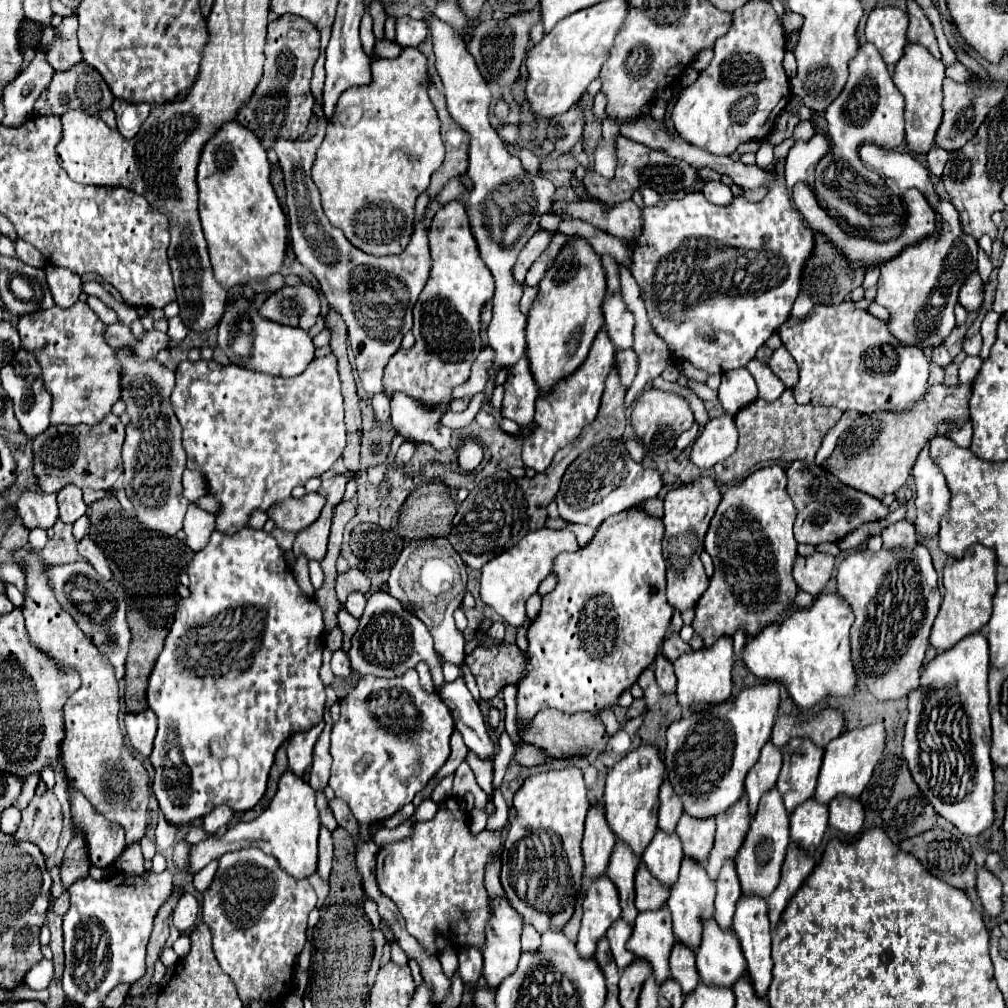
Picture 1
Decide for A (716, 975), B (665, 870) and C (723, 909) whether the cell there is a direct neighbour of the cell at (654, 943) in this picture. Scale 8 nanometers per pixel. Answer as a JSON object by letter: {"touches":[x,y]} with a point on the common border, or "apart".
{"A":"apart","B":"apart","C":"apart"}

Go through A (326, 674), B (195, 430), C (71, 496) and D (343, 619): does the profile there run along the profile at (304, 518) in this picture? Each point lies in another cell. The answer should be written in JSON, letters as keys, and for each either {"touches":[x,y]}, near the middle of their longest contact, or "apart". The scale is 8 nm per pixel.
{"A":"apart","B":{"touches":[279,502]},"C":"apart","D":"apart"}

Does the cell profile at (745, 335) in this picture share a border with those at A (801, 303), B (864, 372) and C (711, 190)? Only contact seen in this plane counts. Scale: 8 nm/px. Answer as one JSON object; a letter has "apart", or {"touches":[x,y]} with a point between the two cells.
{"A":{"touches":[792,305]},"B":{"touches":[782,323]},"C":{"touches":[715,203]}}

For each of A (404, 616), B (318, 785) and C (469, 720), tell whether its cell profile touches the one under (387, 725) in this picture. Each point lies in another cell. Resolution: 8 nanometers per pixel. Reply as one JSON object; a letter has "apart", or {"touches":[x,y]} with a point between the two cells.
{"A":{"touches":[385,677]},"B":{"touches":[330,755]},"C":{"touches":[448,709]}}

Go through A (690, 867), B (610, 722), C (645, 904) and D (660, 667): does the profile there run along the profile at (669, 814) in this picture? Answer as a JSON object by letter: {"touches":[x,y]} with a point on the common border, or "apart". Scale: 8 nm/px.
{"A":"apart","B":"apart","C":"apart","D":"apart"}

